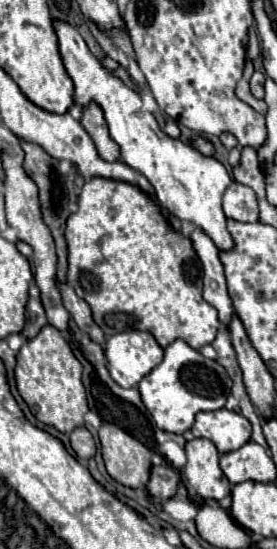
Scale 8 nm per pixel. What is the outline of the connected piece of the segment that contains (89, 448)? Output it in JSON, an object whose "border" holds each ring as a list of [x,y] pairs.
{"border":[[[75,428],[69,436],[69,442],[71,442],[71,448],[73,452],[83,458],[83,460],[89,460],[95,456],[95,442],[91,438],[91,434],[87,432],[87,428]]]}

